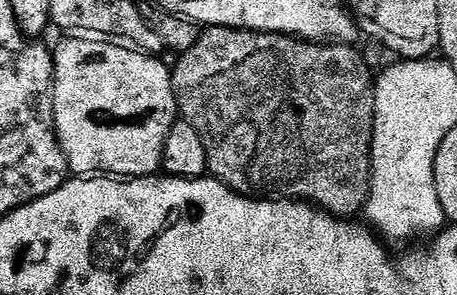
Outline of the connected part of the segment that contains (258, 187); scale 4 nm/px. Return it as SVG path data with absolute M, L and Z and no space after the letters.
M207 27L205 31L199 35L196 46L192 46L192 50L181 53L177 57L178 65L175 63L172 68L174 78L174 93L178 96L178 110L181 119L188 121L192 126L196 126L196 130L200 133L200 138L204 138L206 149L208 150L208 172L215 180L221 180L223 184L233 188L234 191L243 194L254 193L261 194L266 198L281 198L284 200L293 200L295 202L309 202L328 212L332 216L339 218L354 218L365 209L366 200L370 197L370 151L372 150L372 138L374 137L374 81L375 73L370 73L370 68L366 65L366 60L357 52L357 47L349 44L331 44L329 42L311 42L309 40L299 40L297 36L285 36L284 34L276 34L275 32L244 32L240 28L211 28Z

